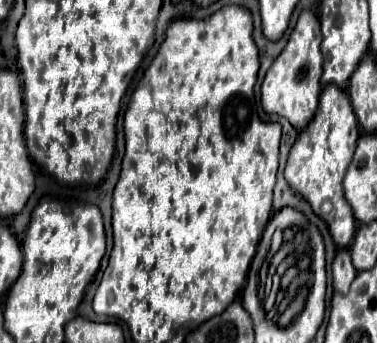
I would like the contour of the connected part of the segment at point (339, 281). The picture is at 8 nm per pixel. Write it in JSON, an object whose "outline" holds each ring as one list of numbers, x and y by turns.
{"outline":[[339,250,335,260,333,260,333,288,339,294,347,294,349,286,355,278,355,268,351,266,351,254,349,250]]}

